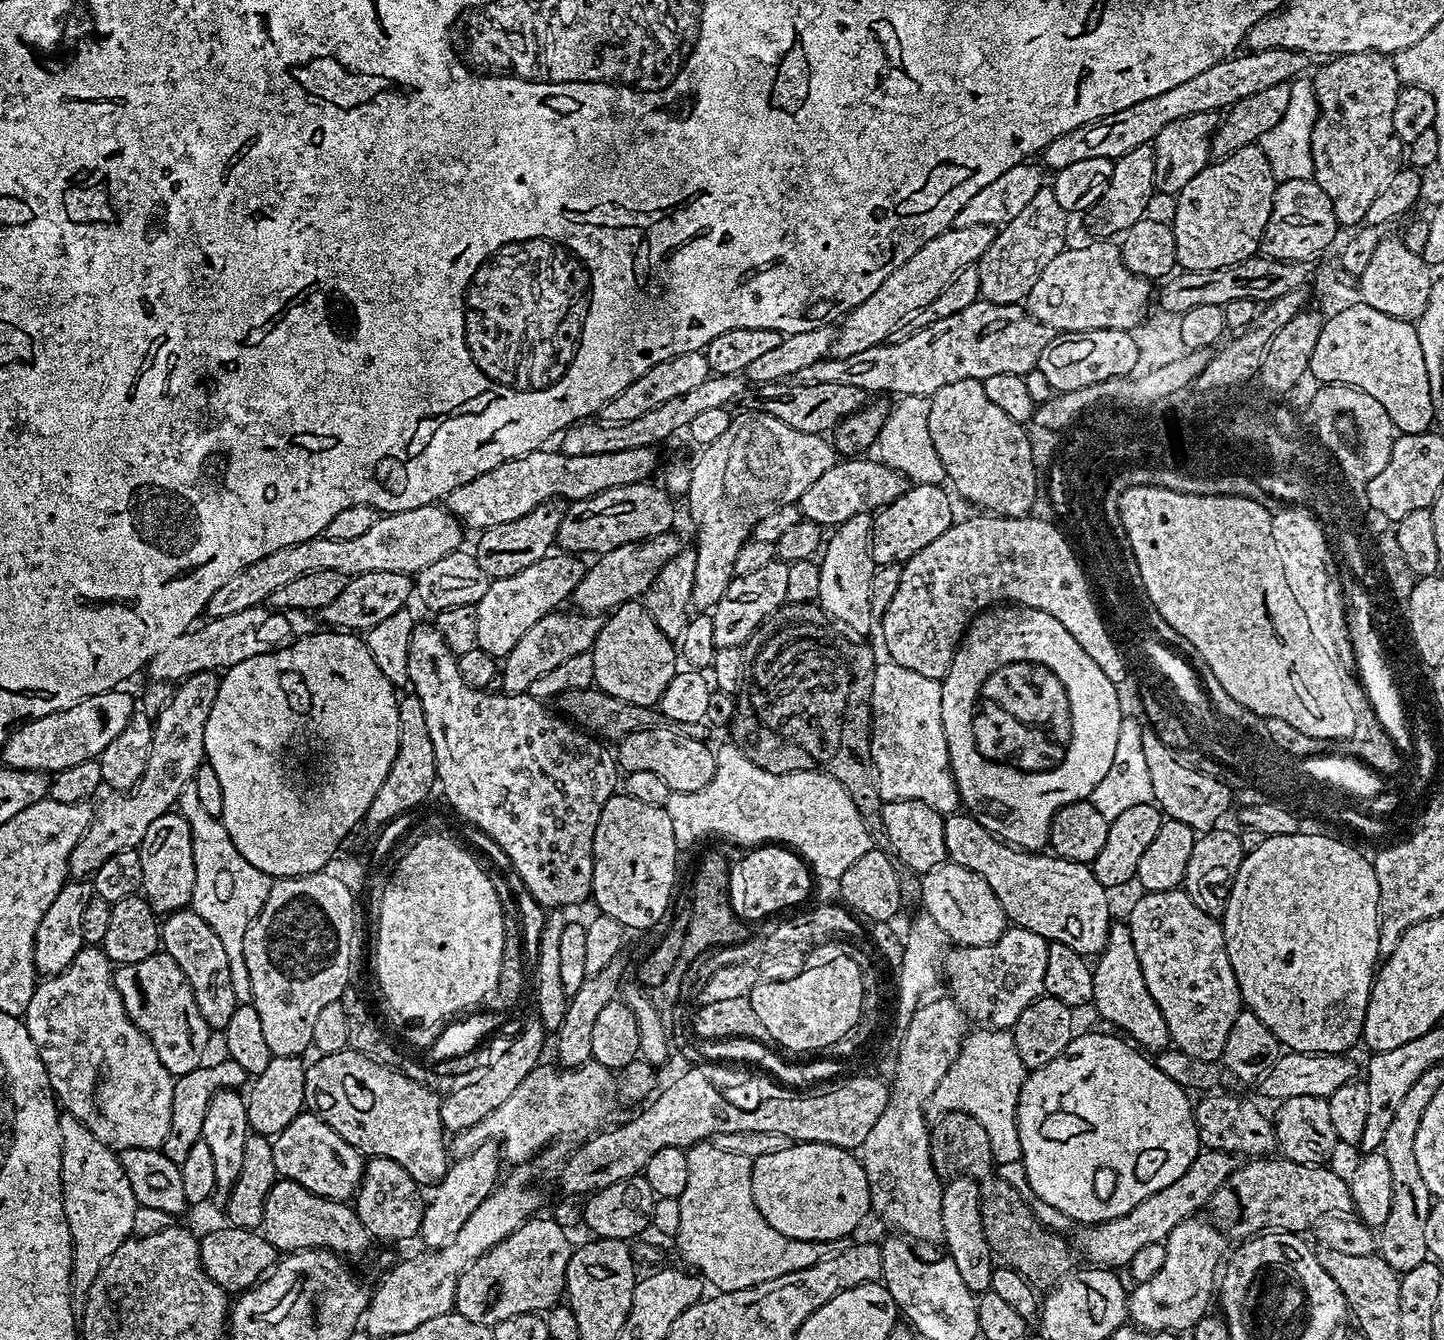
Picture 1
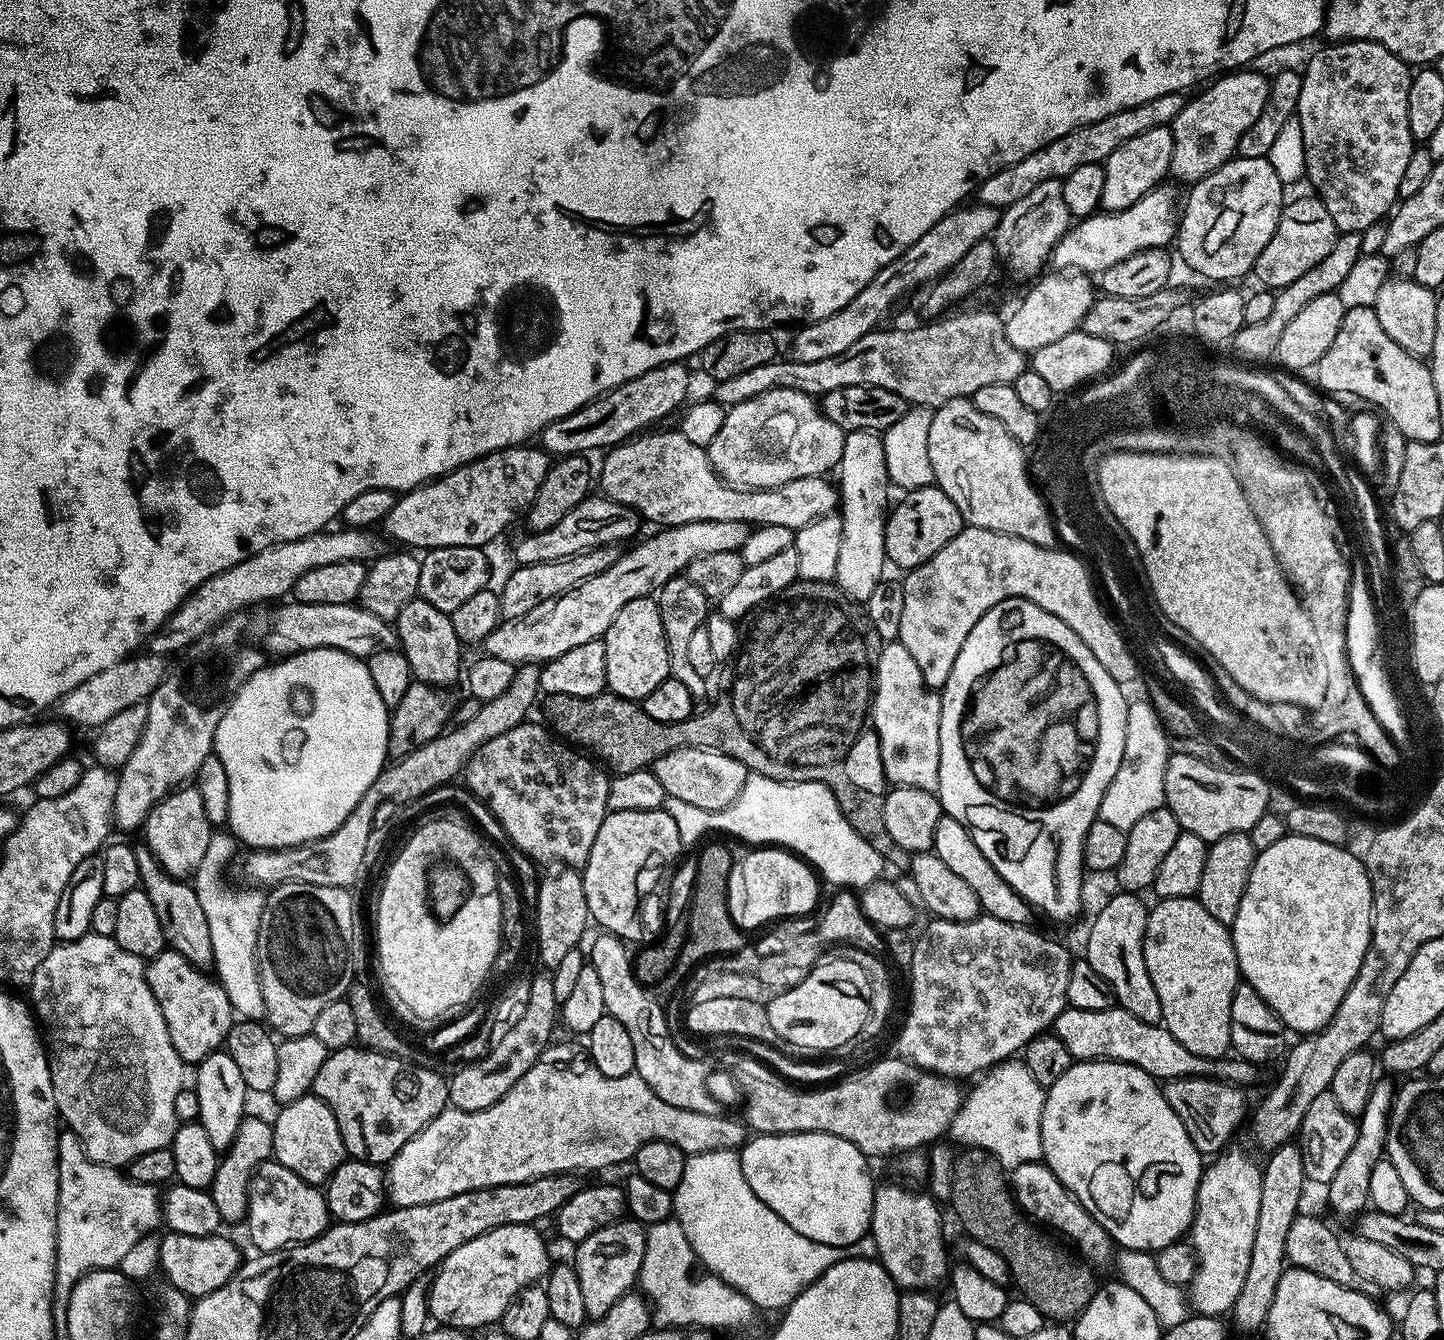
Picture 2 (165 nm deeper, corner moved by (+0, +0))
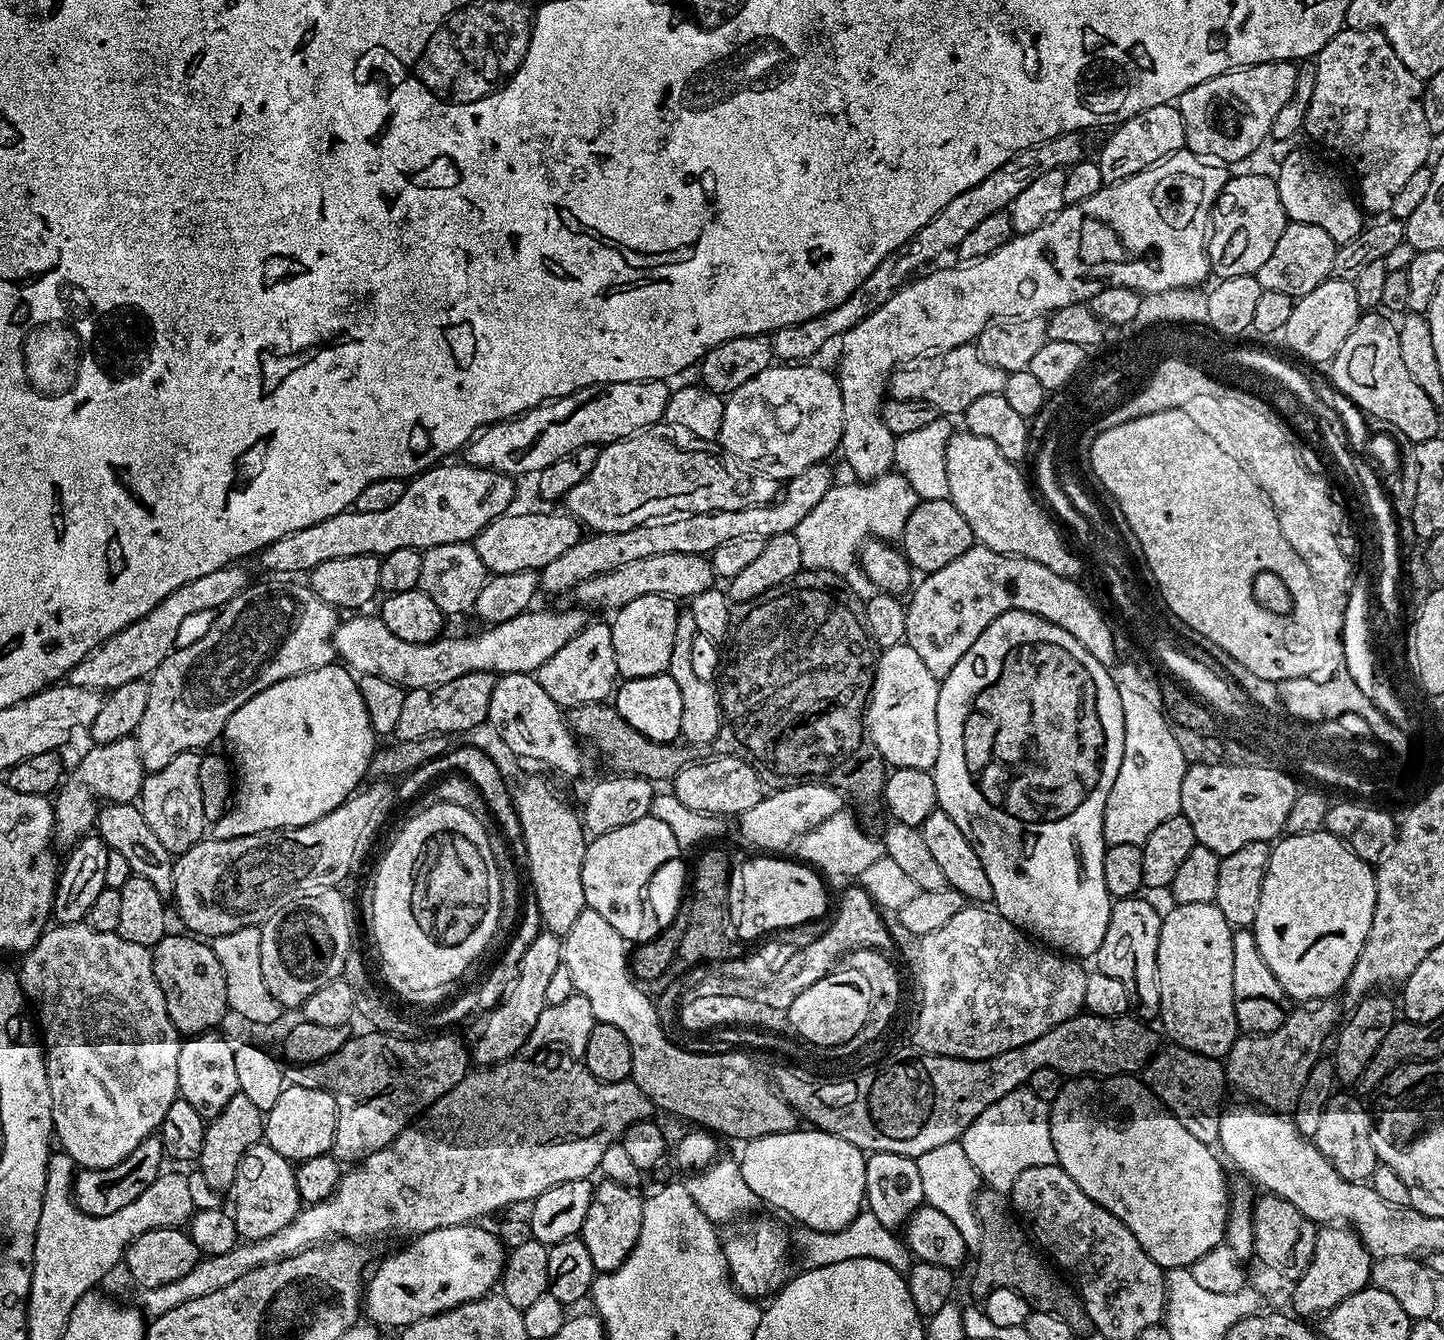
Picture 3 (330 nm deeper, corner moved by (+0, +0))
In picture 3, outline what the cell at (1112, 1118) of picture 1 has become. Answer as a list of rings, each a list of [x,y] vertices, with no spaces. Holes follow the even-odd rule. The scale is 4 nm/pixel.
[[[1072,1078],[1061,1087],[1056,1099],[1051,1101],[1048,1114],[1050,1138],[1056,1151],[1056,1163],[1062,1170],[1066,1170],[1066,1174],[1070,1174],[1070,1178],[1074,1178],[1074,1182],[1078,1182],[1080,1189],[1089,1198],[1098,1202],[1098,1206],[1102,1206],[1107,1212],[1114,1214],[1114,1218],[1118,1218],[1128,1227],[1130,1234],[1134,1234],[1134,1238],[1138,1238],[1142,1250],[1146,1250],[1146,1254],[1159,1268],[1165,1270],[1187,1268],[1194,1262],[1198,1262],[1198,1258],[1202,1258],[1202,1254],[1221,1247],[1225,1243],[1230,1199],[1229,1177],[1224,1177],[1224,1170],[1220,1166],[1221,1157],[1209,1145],[1198,1142],[1198,1138],[1194,1138],[1194,1134],[1190,1134],[1190,1130],[1186,1130],[1186,1126],[1182,1126],[1182,1122],[1178,1122],[1178,1118],[1174,1118],[1167,1112],[1164,1105],[1152,1095],[1151,1090],[1141,1087],[1139,1089],[1140,1100],[1136,1100],[1136,1096],[1132,1092],[1124,1092],[1120,1096],[1120,1084],[1121,1081],[1116,1078]],[[1120,1104],[1126,1111],[1132,1113],[1129,1116],[1120,1116]]]

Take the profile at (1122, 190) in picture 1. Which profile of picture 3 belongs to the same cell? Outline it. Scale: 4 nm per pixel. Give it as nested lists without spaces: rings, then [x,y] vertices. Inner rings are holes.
[[[1175,103],[1150,106],[1150,110],[1134,114],[1129,120],[1115,125],[1109,132],[1112,133],[1109,134],[1108,141],[1101,146],[1100,156],[1098,155],[1105,185],[1116,184],[1119,180],[1153,168],[1155,164],[1185,147],[1186,126]]]

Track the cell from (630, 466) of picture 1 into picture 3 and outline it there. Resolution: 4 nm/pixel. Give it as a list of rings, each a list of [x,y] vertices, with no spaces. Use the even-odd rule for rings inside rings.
[[[441,462],[428,469],[427,472],[421,472],[419,476],[407,481],[402,498],[398,498],[398,502],[394,502],[394,506],[390,506],[390,510],[378,510],[378,514],[362,514],[355,510],[347,512],[339,512],[330,518],[326,518],[322,522],[318,522],[314,526],[306,526],[306,530],[298,530],[291,532],[286,538],[282,538],[273,544],[267,544],[265,548],[260,549],[258,559],[260,564],[268,572],[304,572],[311,573],[314,566],[318,566],[322,562],[330,562],[330,558],[350,558],[358,554],[366,554],[367,556],[383,557],[388,552],[394,550],[402,550],[403,548],[419,548],[427,550],[436,546],[445,546],[446,543],[469,543],[475,541],[476,535],[490,523],[491,520],[497,520],[499,516],[505,515],[513,507],[512,499],[516,496],[517,481],[513,477],[506,475],[504,472],[499,472],[493,468],[475,468],[474,465],[467,462],[459,462],[460,464],[448,464],[452,462]]]

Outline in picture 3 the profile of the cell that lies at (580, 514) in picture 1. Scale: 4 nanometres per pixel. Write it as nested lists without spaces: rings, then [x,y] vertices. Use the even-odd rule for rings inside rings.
[[[516,512],[491,520],[476,535],[477,554],[492,574],[514,574],[518,570],[536,572],[546,562],[559,558],[582,538],[582,525],[575,516],[560,512]]]

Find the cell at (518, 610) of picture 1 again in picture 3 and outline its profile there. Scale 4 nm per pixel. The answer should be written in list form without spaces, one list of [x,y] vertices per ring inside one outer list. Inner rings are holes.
[[[827,463],[815,464],[802,474],[798,474],[793,480],[787,481],[783,485],[782,495],[773,500],[770,504],[759,504],[746,510],[722,510],[721,512],[694,512],[691,514],[680,514],[675,518],[664,518],[659,522],[649,522],[639,524],[630,530],[618,530],[617,532],[592,532],[580,539],[577,544],[570,546],[559,558],[553,558],[552,561],[546,562],[546,566],[539,569],[540,587],[546,593],[564,592],[571,593],[573,588],[577,588],[582,582],[586,582],[595,576],[606,574],[610,570],[618,570],[618,566],[626,566],[626,562],[638,562],[638,558],[650,558],[654,554],[698,554],[699,556],[708,556],[722,542],[731,542],[733,538],[742,538],[745,534],[758,534],[765,538],[774,534],[786,534],[795,532],[798,522],[822,502],[822,494],[830,490],[834,483],[832,472],[828,469]]]

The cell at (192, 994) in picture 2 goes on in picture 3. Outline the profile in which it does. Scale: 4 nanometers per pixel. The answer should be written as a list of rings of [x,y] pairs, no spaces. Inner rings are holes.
[[[165,934],[151,953],[154,978],[158,986],[162,986],[170,1022],[174,1022],[181,1037],[187,1038],[219,1029],[219,1024],[223,1022],[224,1015],[229,1015],[230,1009],[226,998],[226,974],[222,974],[222,965],[211,943],[192,934],[183,935]]]

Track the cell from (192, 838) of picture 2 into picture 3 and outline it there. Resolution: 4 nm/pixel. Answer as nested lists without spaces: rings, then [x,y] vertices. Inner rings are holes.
[[[199,751],[178,754],[178,758],[162,766],[162,770],[147,773],[140,788],[138,807],[142,818],[146,818],[150,830],[154,830],[162,846],[166,846],[166,850],[173,854],[190,850],[206,836],[202,790],[198,787],[200,757]]]

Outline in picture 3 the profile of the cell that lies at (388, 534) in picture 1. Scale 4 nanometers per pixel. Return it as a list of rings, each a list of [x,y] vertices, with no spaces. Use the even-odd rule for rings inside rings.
[[[244,566],[219,568],[214,570],[214,574],[194,578],[194,582],[174,590],[161,604],[154,606],[150,614],[138,618],[130,626],[118,630],[118,634],[106,638],[106,642],[102,642],[78,666],[70,669],[66,677],[67,683],[83,688],[95,688],[97,692],[104,694],[122,686],[122,682],[151,677],[152,671],[177,647],[176,635],[191,616],[196,616],[199,612],[215,613],[232,601],[242,589],[248,587],[250,577],[247,570],[240,567]]]

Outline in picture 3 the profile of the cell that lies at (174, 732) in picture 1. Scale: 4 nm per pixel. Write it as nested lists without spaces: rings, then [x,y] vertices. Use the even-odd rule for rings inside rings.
[[[249,583],[215,613],[214,619],[216,621],[193,644],[173,648],[152,671],[148,680],[150,698],[146,702],[146,714],[142,714],[142,722],[138,722],[134,733],[145,773],[162,770],[162,766],[178,758],[178,754],[204,750],[207,744],[219,741],[230,714],[234,714],[238,706],[250,702],[254,694],[266,690],[266,686],[274,686],[274,682],[282,678],[321,668],[337,659],[336,647],[332,645],[338,623],[337,609],[322,602],[307,583]]]

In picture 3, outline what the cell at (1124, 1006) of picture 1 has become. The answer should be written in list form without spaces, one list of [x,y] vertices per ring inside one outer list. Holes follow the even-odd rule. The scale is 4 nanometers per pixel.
[[[1139,895],[1125,896],[1117,899],[1112,906],[1106,932],[1102,944],[1098,946],[1094,957],[1095,967],[1102,974],[1110,974],[1110,978],[1118,978],[1122,986],[1134,989],[1134,996],[1141,1000],[1139,1019],[1152,1022],[1157,1019],[1160,1002],[1154,998],[1150,987],[1150,978],[1156,974],[1156,950],[1160,933],[1161,913],[1148,900],[1140,900]],[[1140,956],[1140,968],[1136,968],[1136,959]],[[1136,987],[1136,988],[1135,988]]]

